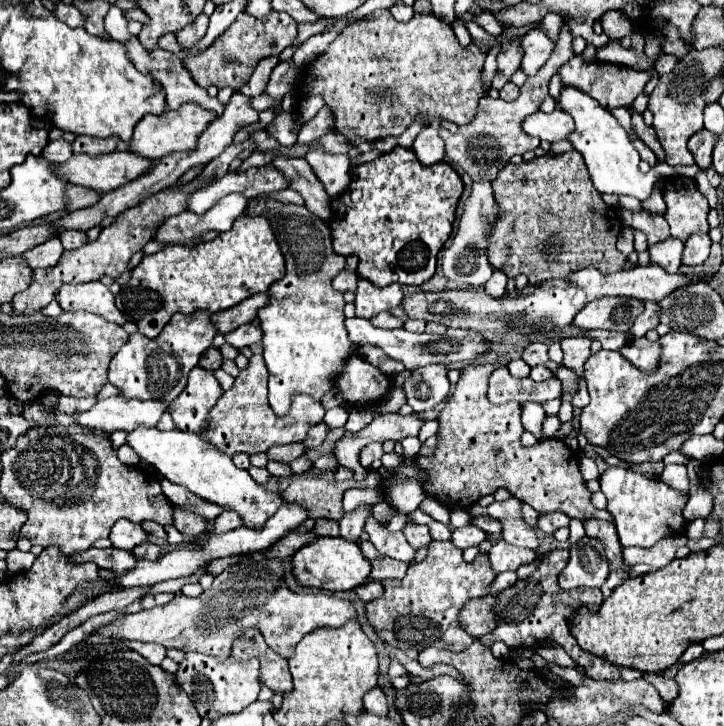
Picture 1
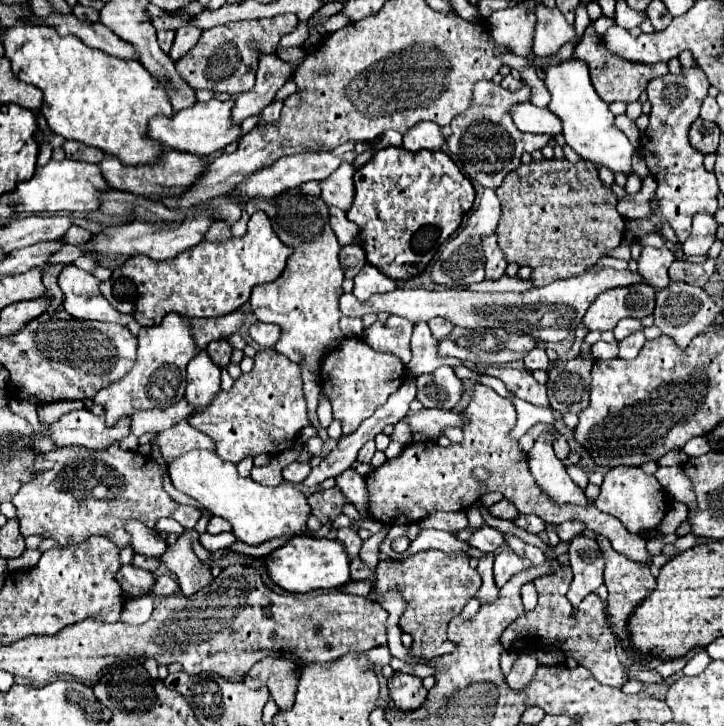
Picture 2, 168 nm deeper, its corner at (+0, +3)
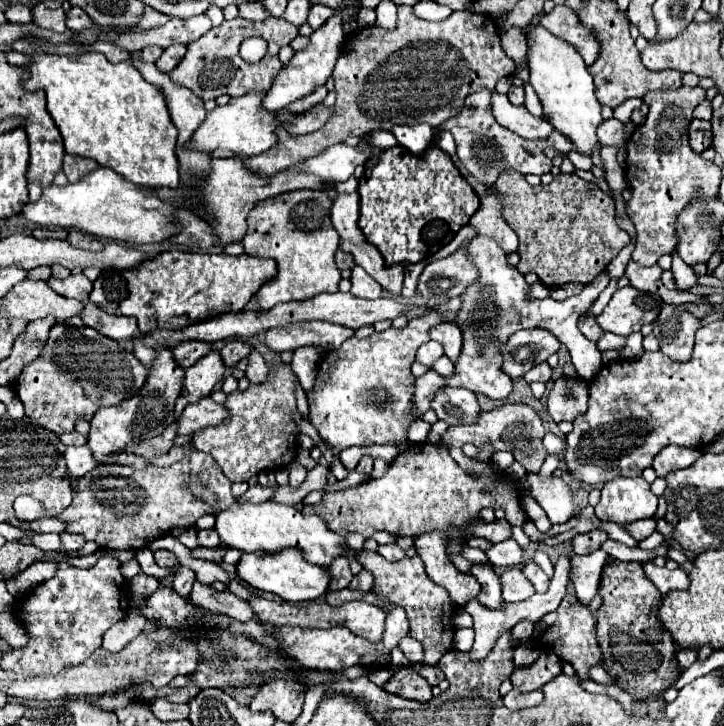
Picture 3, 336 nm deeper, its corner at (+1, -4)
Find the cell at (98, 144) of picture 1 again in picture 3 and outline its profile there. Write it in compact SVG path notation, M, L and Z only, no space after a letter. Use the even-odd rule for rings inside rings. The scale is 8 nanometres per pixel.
M66 154L66 156L64 156L64 166L62 166L62 170L64 170L64 174L66 174L68 180L80 180L80 176L92 172L96 166L98 166L96 160Z

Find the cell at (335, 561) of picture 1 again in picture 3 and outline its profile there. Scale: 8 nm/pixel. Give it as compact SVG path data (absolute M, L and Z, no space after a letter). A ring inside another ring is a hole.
M284 548L282 552L276 552L276 554L264 554L264 552L242 554L236 568L238 568L240 580L248 582L256 590L272 592L286 602L302 602L302 600L314 600L318 596L324 596L332 580L330 570L318 564L310 564L304 558L304 552L300 548Z

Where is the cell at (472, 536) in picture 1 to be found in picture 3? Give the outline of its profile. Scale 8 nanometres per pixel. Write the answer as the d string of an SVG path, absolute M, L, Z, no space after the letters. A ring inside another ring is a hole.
M508 538L504 542L492 544L486 550L486 556L488 556L490 564L494 564L496 568L518 566L520 562L524 562L524 550L518 546L518 542L514 538Z

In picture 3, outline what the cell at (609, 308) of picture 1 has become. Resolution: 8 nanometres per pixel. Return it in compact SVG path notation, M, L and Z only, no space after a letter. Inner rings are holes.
M624 286L614 292L608 306L602 310L602 314L596 316L596 322L604 332L628 336L638 332L642 324L654 322L660 314L660 308L662 302L654 294Z

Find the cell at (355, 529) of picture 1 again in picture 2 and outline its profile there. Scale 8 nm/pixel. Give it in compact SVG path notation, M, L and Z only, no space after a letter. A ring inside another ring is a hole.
M339 529L339 531L337 531L337 539L339 539L341 545L345 547L349 559L353 559L353 557L359 555L359 549L361 549L363 541L361 541L361 537L357 535L357 531L353 531L353 529Z

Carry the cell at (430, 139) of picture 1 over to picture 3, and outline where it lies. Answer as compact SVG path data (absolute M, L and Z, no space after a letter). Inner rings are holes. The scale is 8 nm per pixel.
M428 124L392 128L392 134L396 136L398 144L404 146L406 150L410 150L412 154L422 154L434 140L434 130L428 128Z

